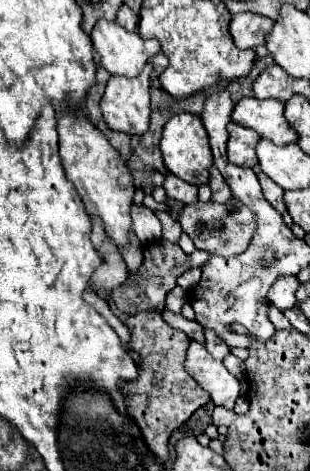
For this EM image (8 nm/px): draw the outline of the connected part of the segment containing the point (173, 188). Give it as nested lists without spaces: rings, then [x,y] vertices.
[[[167,174],[163,188],[167,190],[167,196],[169,196],[169,198],[181,200],[183,204],[197,202],[197,186],[187,184],[187,182],[179,180],[179,178],[177,178],[177,176],[173,176],[173,174]]]

